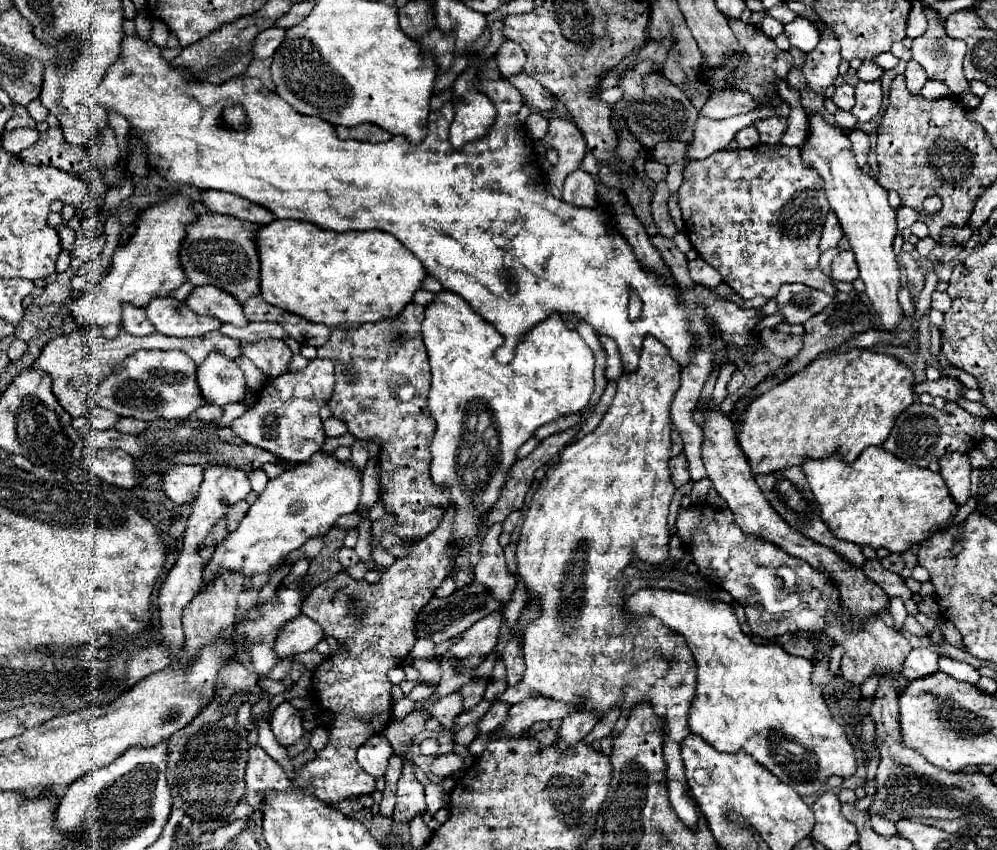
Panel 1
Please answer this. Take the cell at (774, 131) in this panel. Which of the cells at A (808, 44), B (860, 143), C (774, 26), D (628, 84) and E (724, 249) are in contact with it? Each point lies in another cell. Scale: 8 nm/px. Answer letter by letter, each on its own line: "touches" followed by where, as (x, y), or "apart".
A: apart
B: apart
C: apart
D: apart
E: touches (770, 144)

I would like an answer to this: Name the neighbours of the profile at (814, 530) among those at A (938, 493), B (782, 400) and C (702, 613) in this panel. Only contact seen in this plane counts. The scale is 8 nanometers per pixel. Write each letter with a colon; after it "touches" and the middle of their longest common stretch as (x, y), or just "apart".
A: touches (820, 512)
B: touches (780, 470)
C: apart

